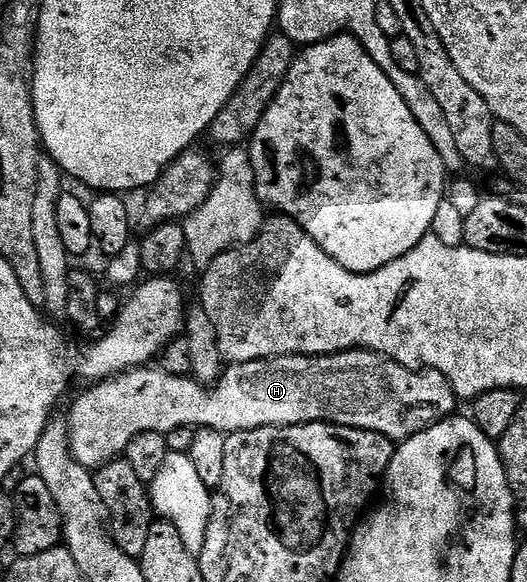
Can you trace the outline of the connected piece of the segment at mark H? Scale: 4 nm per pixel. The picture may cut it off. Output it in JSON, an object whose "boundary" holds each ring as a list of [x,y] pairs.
{"boundary":[[[353,348],[349,352],[334,352],[331,356],[274,356],[271,360],[254,360],[244,364],[232,364],[210,387],[200,384],[198,380],[191,376],[170,376],[168,372],[162,371],[155,366],[133,368],[130,372],[122,372],[119,376],[111,376],[108,380],[98,381],[94,386],[87,386],[87,389],[72,402],[71,413],[66,413],[65,419],[69,430],[69,442],[73,450],[73,458],[77,462],[81,462],[81,466],[94,470],[111,460],[120,459],[126,453],[129,442],[133,442],[133,438],[137,434],[145,434],[146,432],[162,432],[166,434],[177,430],[177,426],[189,426],[193,429],[212,428],[218,432],[230,434],[244,432],[245,430],[257,430],[258,428],[293,426],[294,424],[340,424],[350,428],[364,428],[370,432],[381,434],[393,442],[402,442],[409,439],[410,436],[421,434],[427,428],[441,423],[442,420],[454,417],[457,412],[455,404],[457,405],[455,391],[449,386],[447,379],[439,372],[430,370],[422,372],[414,368],[406,368],[396,360],[390,360],[382,352],[368,352],[366,348]]]}

